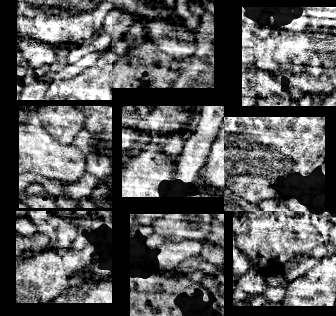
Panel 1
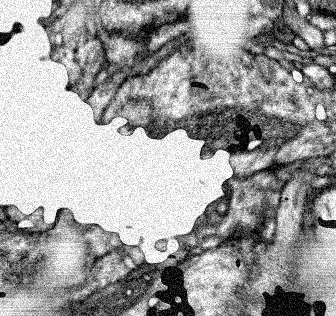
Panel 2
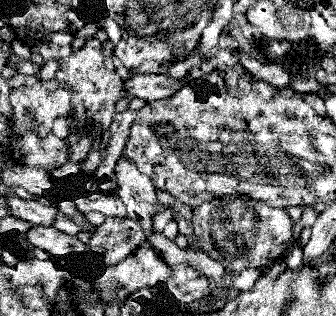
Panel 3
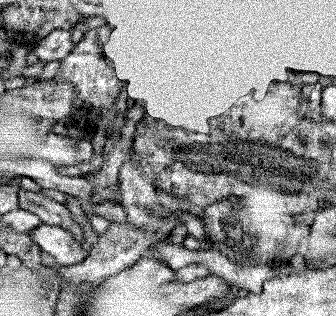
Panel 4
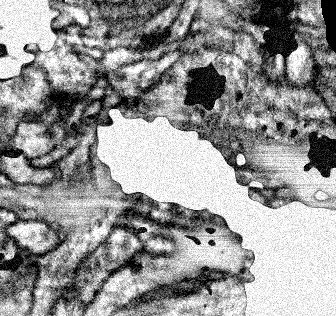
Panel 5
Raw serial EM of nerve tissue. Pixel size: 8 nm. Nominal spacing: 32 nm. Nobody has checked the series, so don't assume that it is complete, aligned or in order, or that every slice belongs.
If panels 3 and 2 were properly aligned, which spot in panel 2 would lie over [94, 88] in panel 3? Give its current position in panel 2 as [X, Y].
[75, 56]

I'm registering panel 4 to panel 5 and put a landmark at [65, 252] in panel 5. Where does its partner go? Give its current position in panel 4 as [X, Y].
[87, 270]

